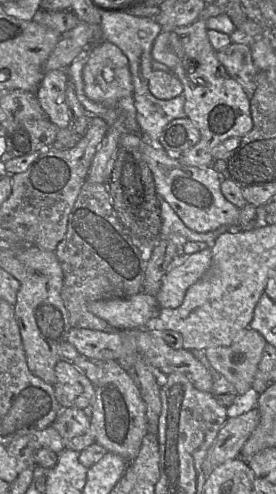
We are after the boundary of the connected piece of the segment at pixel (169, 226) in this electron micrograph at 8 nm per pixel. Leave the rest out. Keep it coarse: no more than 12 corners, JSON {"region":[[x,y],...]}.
{"region":[[159,197],[161,229],[158,239],[200,241],[212,248],[229,229],[199,233],[189,229],[172,207]]}

